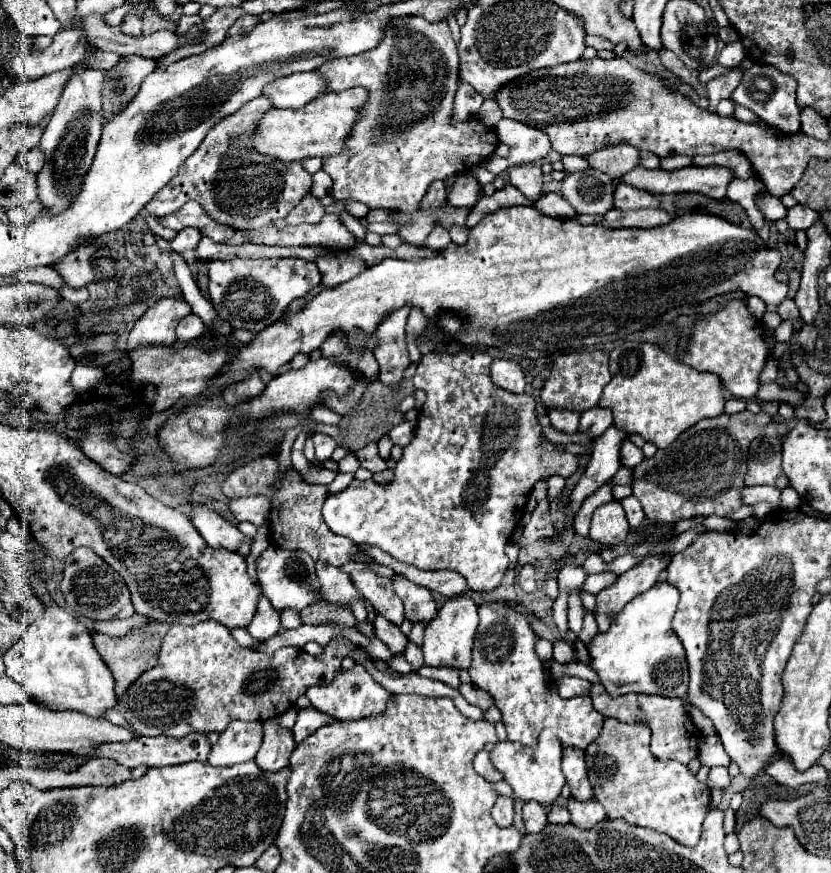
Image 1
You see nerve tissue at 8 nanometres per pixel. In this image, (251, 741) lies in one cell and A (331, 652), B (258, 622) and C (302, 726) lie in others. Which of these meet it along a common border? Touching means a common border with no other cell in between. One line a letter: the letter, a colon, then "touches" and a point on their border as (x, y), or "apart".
A: touches (240, 721)
B: apart
C: apart

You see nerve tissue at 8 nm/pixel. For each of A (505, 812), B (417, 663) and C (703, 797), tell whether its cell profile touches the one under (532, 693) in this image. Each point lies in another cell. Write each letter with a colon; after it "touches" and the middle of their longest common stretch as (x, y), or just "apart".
A: apart
B: apart
C: touches (599, 734)

